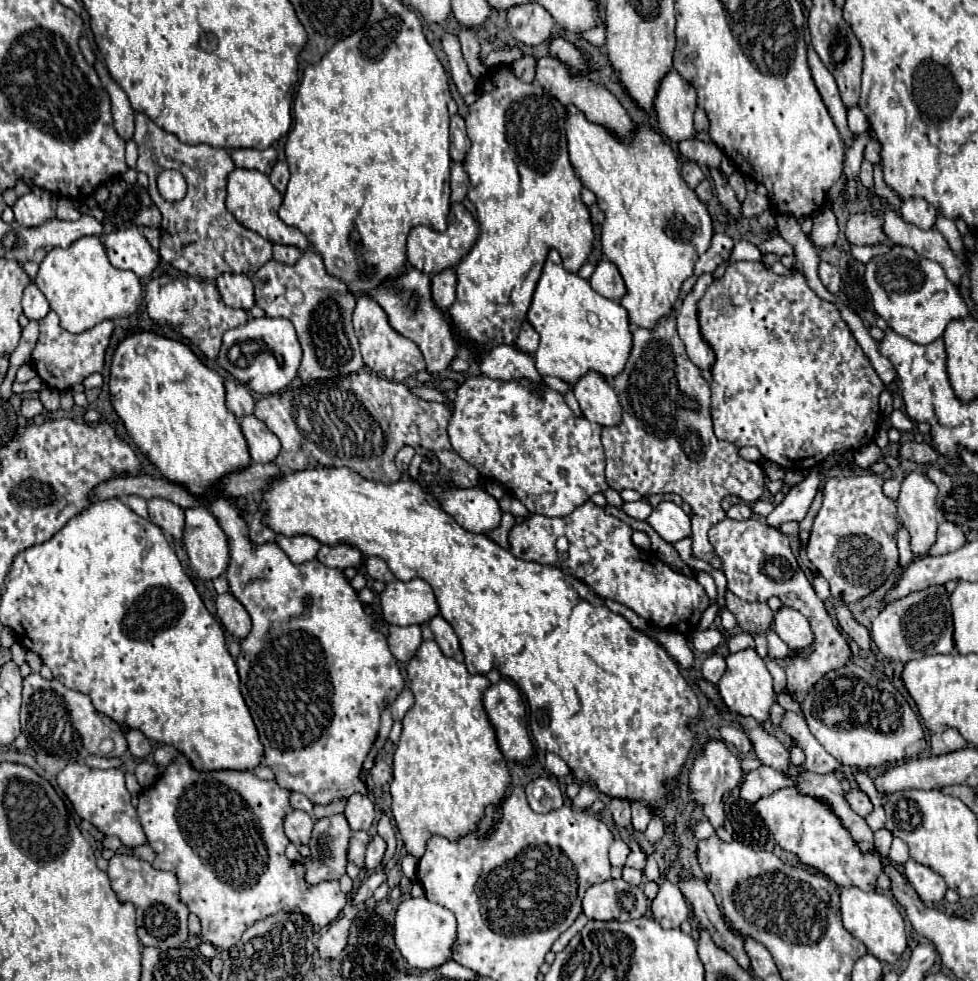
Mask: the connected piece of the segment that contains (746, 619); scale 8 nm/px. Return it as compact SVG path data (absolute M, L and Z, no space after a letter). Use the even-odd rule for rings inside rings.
M725 592L725 606L737 618L737 626L749 634L763 634L773 622L773 612L765 602L743 602L733 592Z

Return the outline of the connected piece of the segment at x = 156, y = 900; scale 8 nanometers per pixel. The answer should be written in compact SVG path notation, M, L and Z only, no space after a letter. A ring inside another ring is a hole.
M125 854L125 856L113 856L109 860L107 874L111 878L111 886L119 902L123 904L131 902L137 908L137 936L143 946L151 946L161 952L167 952L169 948L183 948L189 934L187 930L189 910L179 900L177 876L173 872L155 870L149 862Z

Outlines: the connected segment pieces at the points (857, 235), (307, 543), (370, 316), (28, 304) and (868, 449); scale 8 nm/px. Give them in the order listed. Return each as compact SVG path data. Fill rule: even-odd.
M871 212L853 214L847 222L845 238L857 246L871 246L871 244L881 242L885 238L883 228L881 228L881 220L877 216L873 216Z
M277 534L277 546L289 556L289 560L293 564L303 564L309 560L317 558L317 552L321 548L321 542L311 538L311 536L293 536L293 538L285 538L281 534Z
M361 294L357 296L353 322L355 322L363 362L371 372L375 372L379 376L385 376L387 380L401 382L401 380L409 378L411 374L415 374L419 370L425 370L425 360L423 360L419 348L411 340L405 340L401 334L393 332L393 328L387 322L387 316L385 316L383 308L375 300L371 300L369 296L361 296Z
M31 284L29 288L25 288L25 294L23 294L23 314L27 316L27 320L43 320L49 312L49 304L47 304L47 298L41 294L41 290Z
M869 443L854 452L854 462L857 467L867 470L878 461L881 453L882 450L875 443Z

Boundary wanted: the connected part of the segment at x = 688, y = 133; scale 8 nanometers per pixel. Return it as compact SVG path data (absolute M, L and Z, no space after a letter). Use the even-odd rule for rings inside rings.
M671 70L659 84L655 98L655 112L661 132L671 142L681 142L694 136L704 142L711 142L707 132L695 132L693 112L697 106L697 94L687 80L681 80L675 70Z

